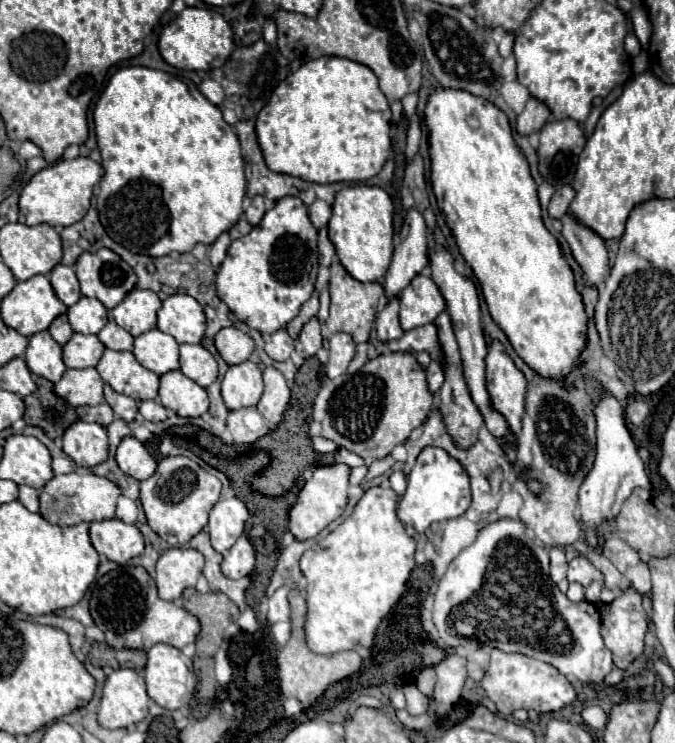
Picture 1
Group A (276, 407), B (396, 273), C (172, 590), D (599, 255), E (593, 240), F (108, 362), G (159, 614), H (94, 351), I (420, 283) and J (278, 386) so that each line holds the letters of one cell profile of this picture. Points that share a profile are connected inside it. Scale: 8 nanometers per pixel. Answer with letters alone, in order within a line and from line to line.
A J
B
C
D E
F
G
H
I

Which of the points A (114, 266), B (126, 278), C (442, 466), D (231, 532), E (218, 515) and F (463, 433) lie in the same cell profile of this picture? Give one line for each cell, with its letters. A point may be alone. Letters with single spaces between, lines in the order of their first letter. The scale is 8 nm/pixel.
A B
C
D E
F

